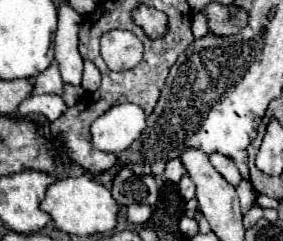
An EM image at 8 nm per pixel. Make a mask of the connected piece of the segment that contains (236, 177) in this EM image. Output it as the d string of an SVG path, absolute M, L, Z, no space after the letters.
M209 154L209 160L211 160L211 164L215 166L215 170L217 170L231 186L235 186L235 188L239 186L241 174L239 174L235 162L233 162L229 156L223 156L223 154Z

